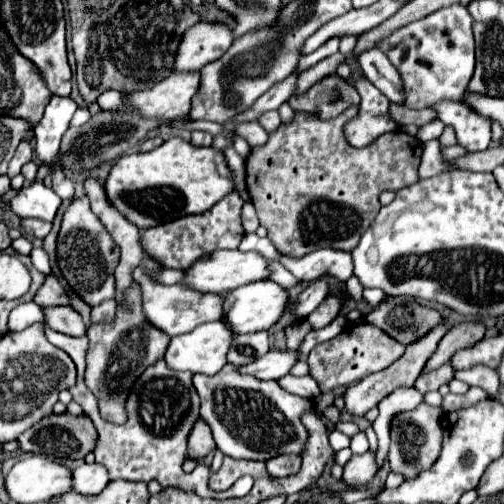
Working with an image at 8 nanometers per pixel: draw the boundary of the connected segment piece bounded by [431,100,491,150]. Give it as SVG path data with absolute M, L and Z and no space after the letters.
M447 102L435 104L431 108L437 112L437 118L443 124L449 124L455 128L457 144L465 150L485 150L491 144L491 122L481 118L477 112L473 112L463 102Z

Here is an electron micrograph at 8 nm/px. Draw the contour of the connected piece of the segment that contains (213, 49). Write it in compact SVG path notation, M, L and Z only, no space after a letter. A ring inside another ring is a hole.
M199 22L193 28L189 28L189 32L185 32L185 36L181 38L181 48L177 48L177 60L173 68L175 72L199 72L205 64L221 58L231 44L233 44L233 34L227 26Z

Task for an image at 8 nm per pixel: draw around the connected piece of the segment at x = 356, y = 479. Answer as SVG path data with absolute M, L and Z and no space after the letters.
M365 452L361 456L353 456L345 464L343 482L349 486L365 486L369 484L377 474L377 462L371 452Z

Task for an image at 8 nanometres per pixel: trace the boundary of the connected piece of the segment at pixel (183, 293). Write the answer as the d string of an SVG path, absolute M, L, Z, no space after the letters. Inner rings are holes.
M141 266L133 270L133 276L141 286L141 302L143 302L145 318L155 328L161 328L161 332L165 332L169 338L173 338L177 334L187 334L195 326L201 326L201 324L215 322L215 320L223 318L223 310L221 310L223 308L223 296L219 296L219 294L193 292L191 288L183 288L181 284L177 284L177 286L157 284L145 274L145 270Z

